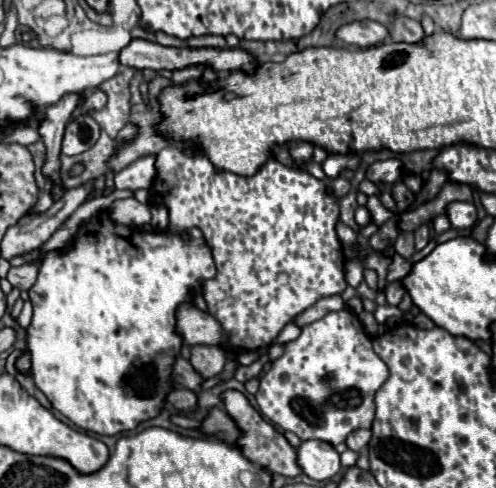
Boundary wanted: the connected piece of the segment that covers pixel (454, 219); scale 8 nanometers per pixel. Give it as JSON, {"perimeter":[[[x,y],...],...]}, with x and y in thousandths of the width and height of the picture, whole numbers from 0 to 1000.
{"perimeter":[[[948,414],[903,418],[903,426],[899,426],[899,443],[903,443],[911,467],[944,471],[944,467],[960,455],[960,422],[948,418]]]}

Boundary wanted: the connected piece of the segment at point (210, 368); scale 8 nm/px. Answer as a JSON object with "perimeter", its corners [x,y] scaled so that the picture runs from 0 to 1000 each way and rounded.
{"perimeter":[[[387,709],[383,746],[407,775],[431,775],[452,758],[456,721],[444,709]]]}

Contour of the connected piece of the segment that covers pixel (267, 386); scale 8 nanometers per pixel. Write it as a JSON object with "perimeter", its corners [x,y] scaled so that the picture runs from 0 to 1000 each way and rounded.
{"perimeter":[[[702,631],[665,639],[609,672],[605,689],[577,705],[573,730],[548,742],[548,754],[528,770],[516,824],[544,865],[569,881],[593,885],[605,902],[649,902],[669,914],[694,906],[706,885],[746,877],[754,861],[754,807],[782,775],[782,750],[750,717],[750,697],[738,689],[730,660]]]}

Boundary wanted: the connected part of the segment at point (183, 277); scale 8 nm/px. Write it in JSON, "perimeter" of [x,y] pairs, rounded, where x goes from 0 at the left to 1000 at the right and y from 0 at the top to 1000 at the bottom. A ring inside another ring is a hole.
{"perimeter":[[[198,434],[190,447],[181,447],[177,455],[165,455],[157,480],[149,484],[141,508],[133,512],[133,520],[109,512],[101,520],[93,520],[89,541],[81,549],[77,574],[73,582],[60,590],[60,619],[69,627],[69,648],[65,660],[56,668],[56,717],[65,725],[65,766],[69,766],[69,787],[77,799],[85,799],[93,807],[93,816],[105,824],[105,832],[129,848],[137,861],[145,861],[153,873],[169,877],[169,881],[185,881],[194,889],[210,889],[210,893],[226,893],[226,889],[242,889],[242,885],[258,885],[270,881],[282,865],[315,857],[335,824],[339,803],[347,799],[347,746],[351,734],[363,725],[363,709],[367,709],[367,693],[355,684],[351,676],[351,639],[355,627],[383,615],[383,594],[403,594],[403,578],[431,570],[435,566],[435,545],[427,533],[427,520],[419,512],[419,504],[411,500],[407,475],[399,467],[383,471],[383,492],[367,492],[355,480],[331,480],[331,475],[286,475],[278,467],[258,467],[258,463],[242,463],[234,455],[222,451],[218,434]],[[234,762],[238,762],[238,787],[246,795],[246,803],[238,803],[234,811]]]}

